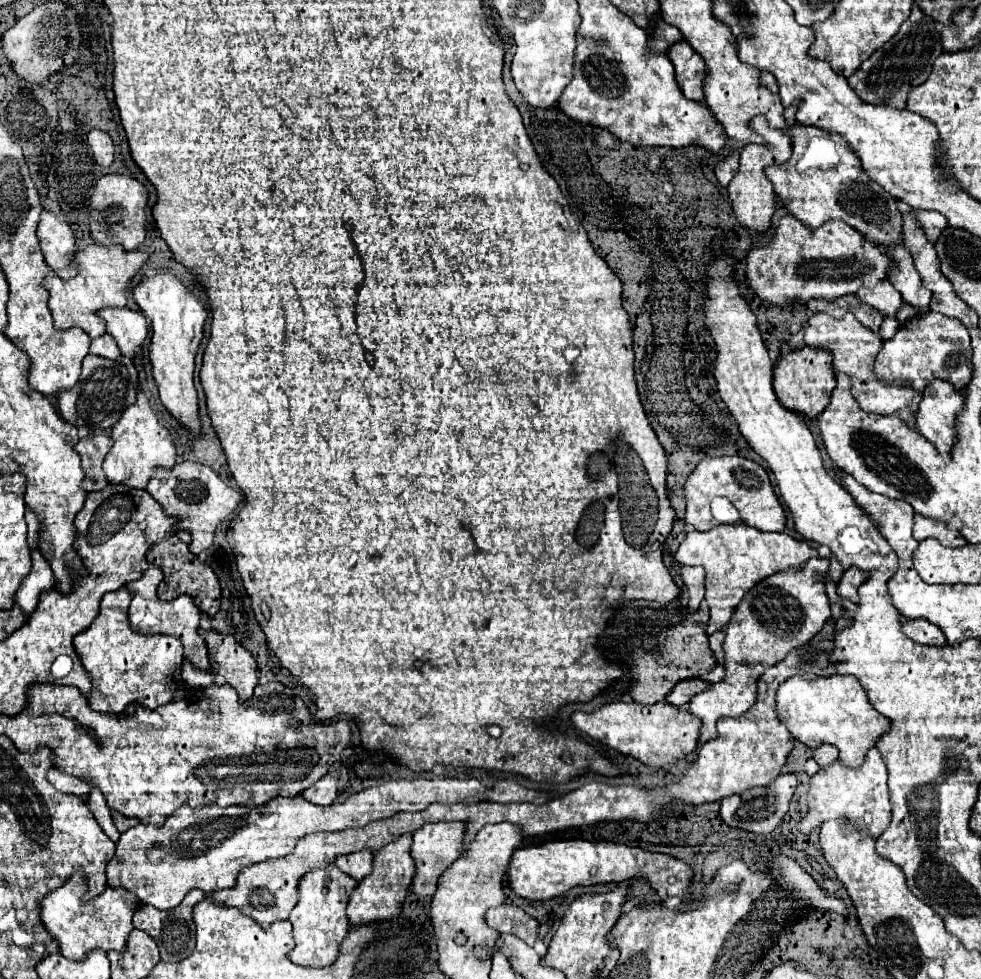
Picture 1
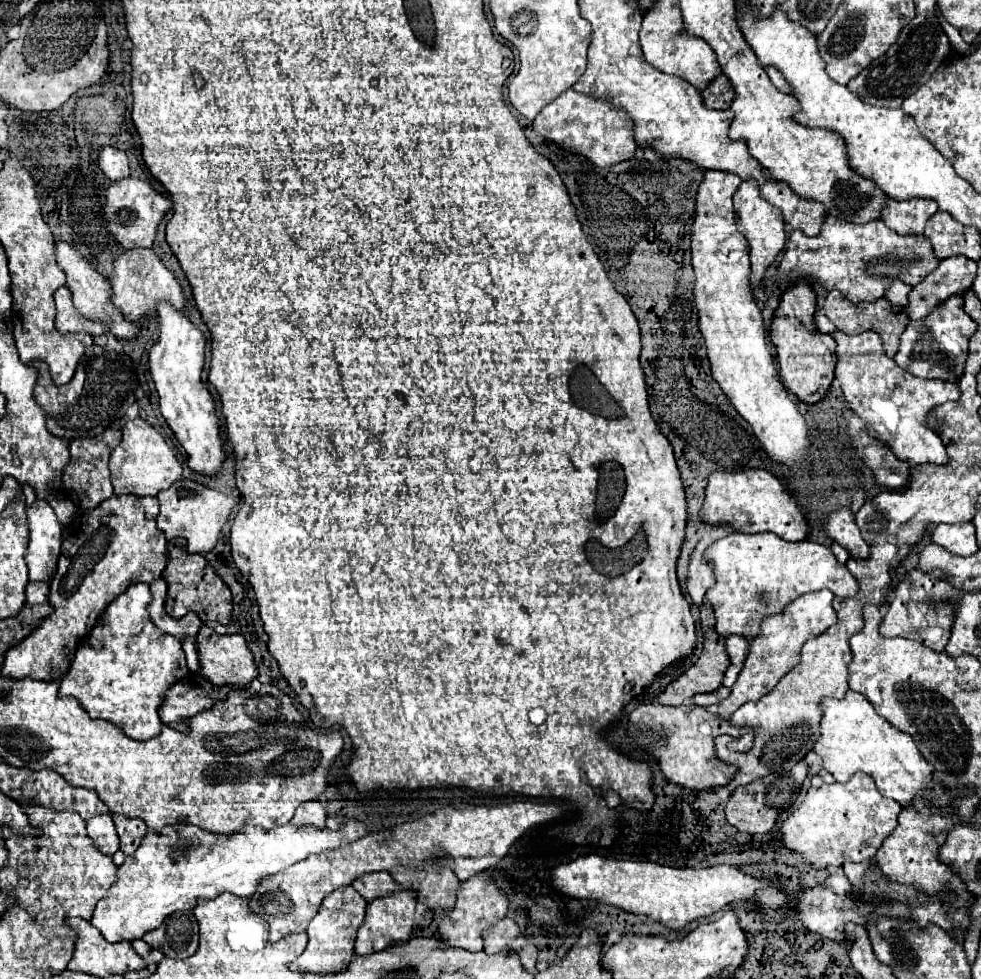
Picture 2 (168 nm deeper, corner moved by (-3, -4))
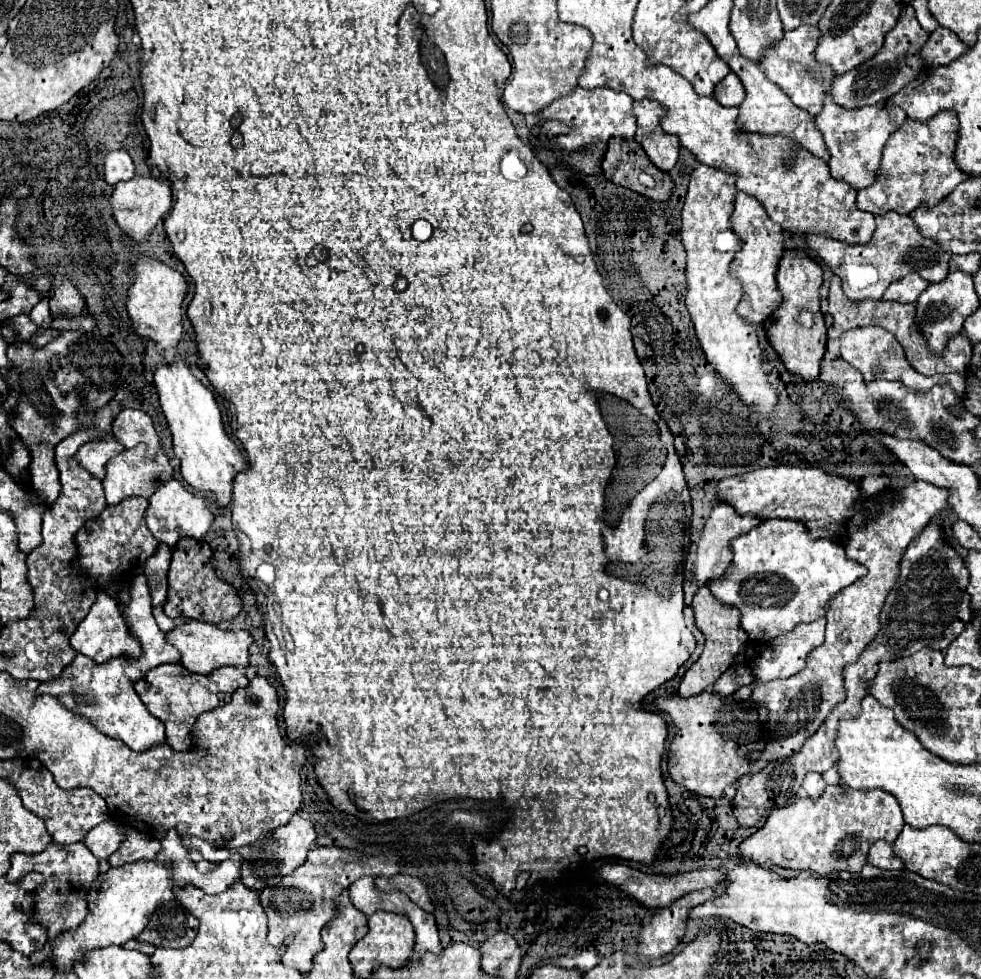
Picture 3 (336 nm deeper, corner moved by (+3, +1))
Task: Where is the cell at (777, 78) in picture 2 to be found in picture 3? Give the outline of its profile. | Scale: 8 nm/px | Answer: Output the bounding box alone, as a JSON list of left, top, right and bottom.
[760,25,836,115]

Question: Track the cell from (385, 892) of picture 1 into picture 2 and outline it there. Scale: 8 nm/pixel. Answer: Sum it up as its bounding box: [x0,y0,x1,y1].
[356,888,416,954]

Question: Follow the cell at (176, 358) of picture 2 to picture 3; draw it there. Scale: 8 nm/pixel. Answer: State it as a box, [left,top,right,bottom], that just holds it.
[154,355,248,509]

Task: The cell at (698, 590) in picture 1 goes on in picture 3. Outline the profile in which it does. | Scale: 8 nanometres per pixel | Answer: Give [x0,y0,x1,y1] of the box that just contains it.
[694,503,762,585]

